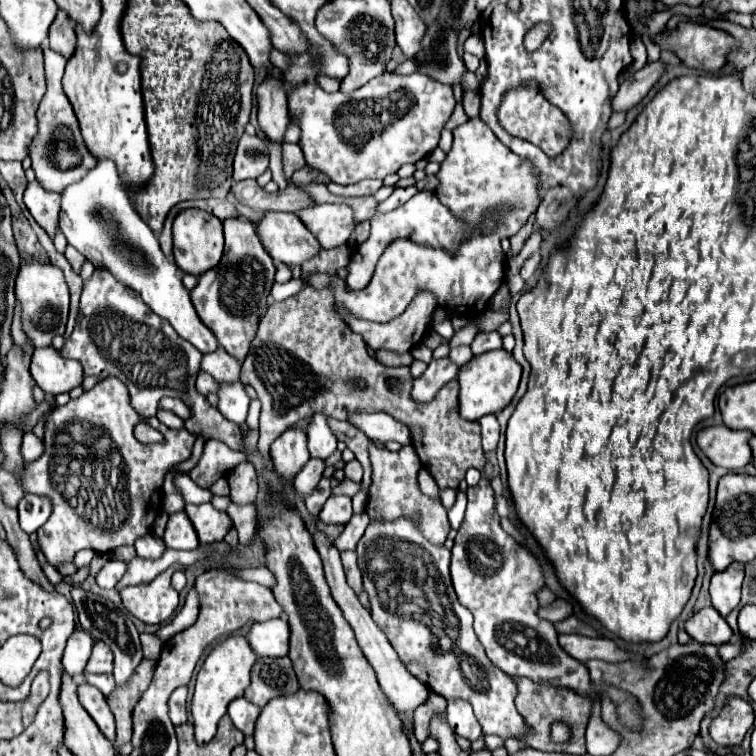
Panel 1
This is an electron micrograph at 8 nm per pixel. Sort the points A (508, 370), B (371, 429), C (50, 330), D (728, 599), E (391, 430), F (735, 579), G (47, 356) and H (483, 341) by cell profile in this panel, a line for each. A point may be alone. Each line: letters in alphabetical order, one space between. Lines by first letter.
A
B E
C
D F
G
H

